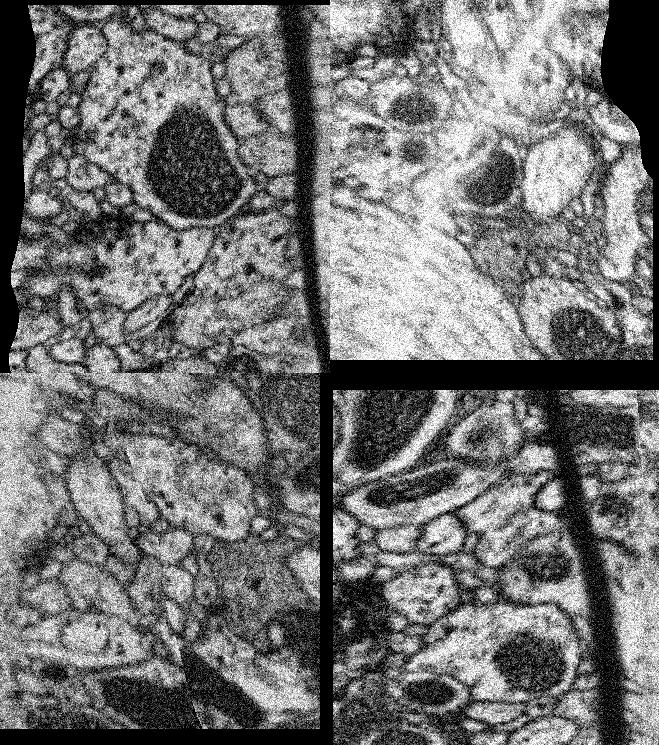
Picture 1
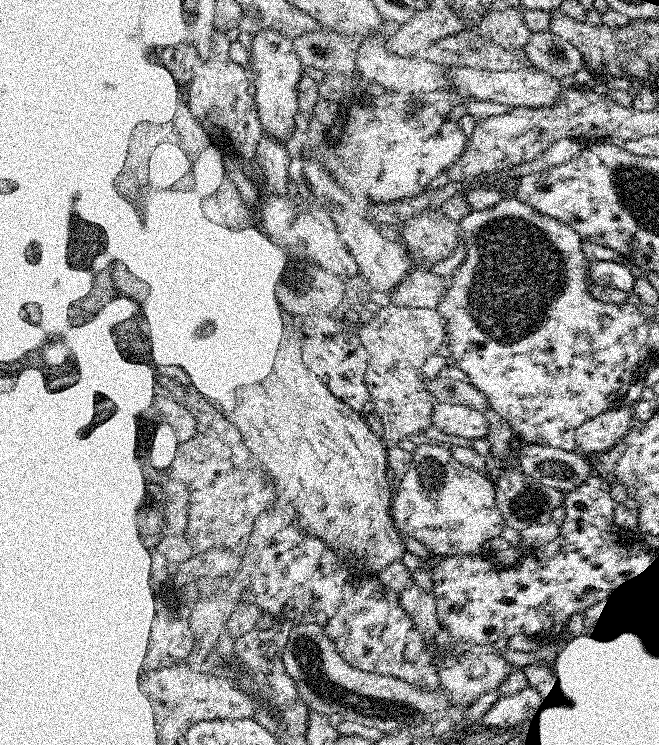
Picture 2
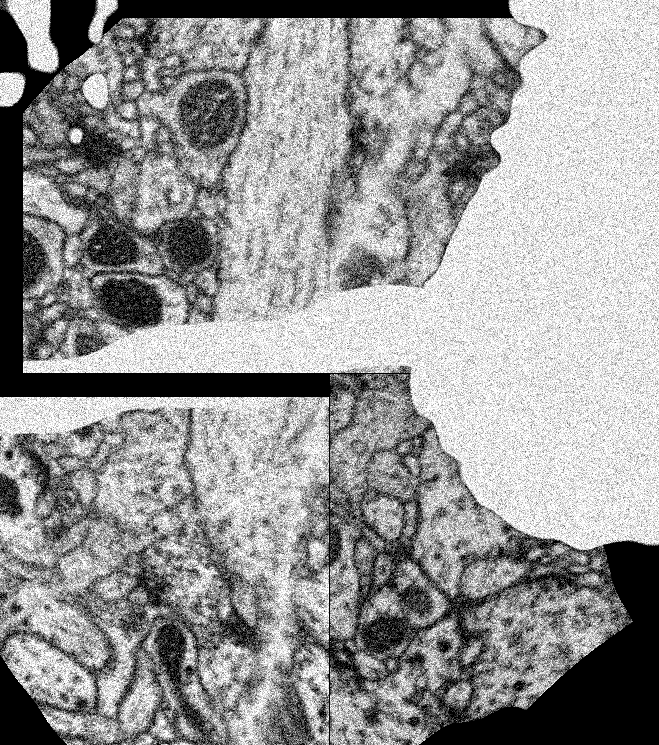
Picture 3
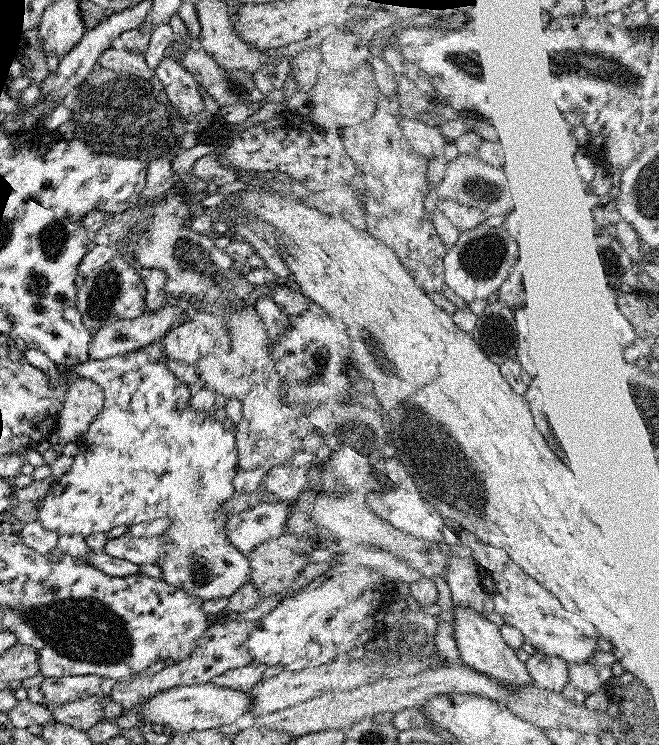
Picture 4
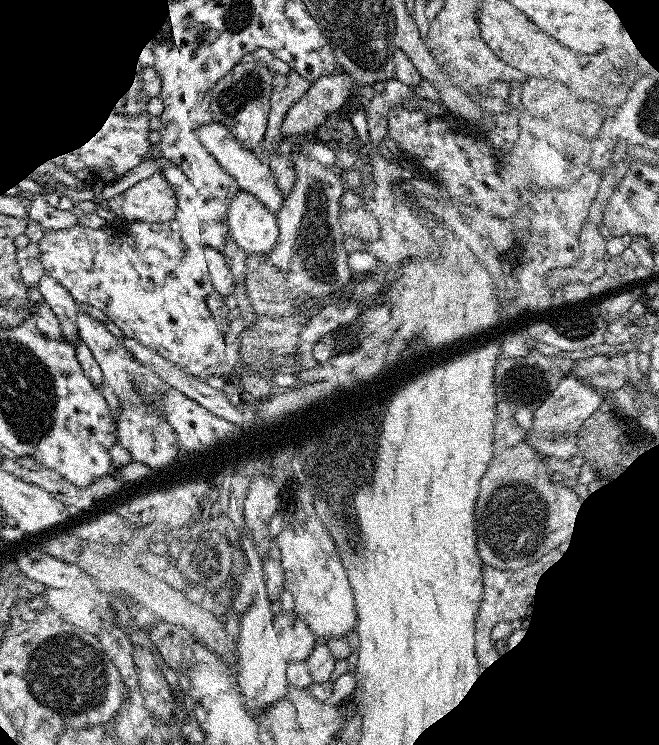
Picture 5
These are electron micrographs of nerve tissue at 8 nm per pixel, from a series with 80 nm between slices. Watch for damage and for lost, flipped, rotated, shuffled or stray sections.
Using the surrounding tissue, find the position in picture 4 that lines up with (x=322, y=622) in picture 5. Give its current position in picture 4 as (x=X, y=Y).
(x=565, y=645)

